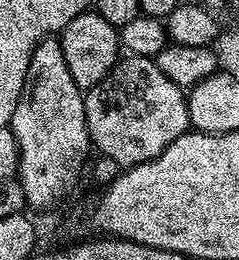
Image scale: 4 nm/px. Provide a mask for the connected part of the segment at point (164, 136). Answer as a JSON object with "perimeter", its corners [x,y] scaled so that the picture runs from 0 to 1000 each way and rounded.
{"perimeter":[[[531,208],[414,323],[356,354],[377,546],[414,600],[485,615],[510,650],[636,619],[736,527],[799,500],[778,369],[770,338],[669,281],[640,227]]]}

